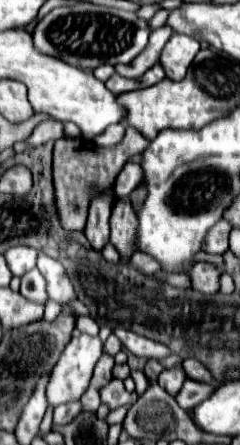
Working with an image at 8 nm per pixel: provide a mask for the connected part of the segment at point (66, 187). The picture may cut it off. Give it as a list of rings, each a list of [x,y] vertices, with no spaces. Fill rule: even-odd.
[[[130,126],[126,128],[124,140],[112,148],[96,146],[84,140],[82,136],[56,140],[54,158],[52,158],[52,176],[54,176],[54,200],[58,204],[58,216],[62,216],[62,228],[66,228],[68,232],[84,230],[94,184],[98,190],[110,188],[118,172],[126,164],[126,160],[134,154],[142,154],[148,148],[148,144],[150,142],[136,128],[130,128]]]

